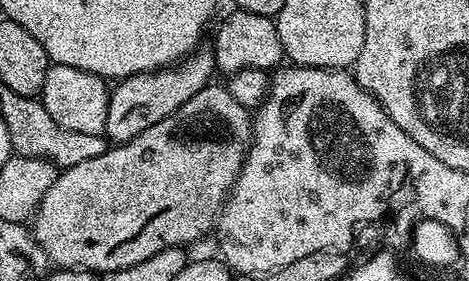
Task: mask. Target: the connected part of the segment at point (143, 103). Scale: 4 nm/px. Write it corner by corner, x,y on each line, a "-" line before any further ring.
198,48
188,58
172,66
164,66
162,70
120,79
109,91
104,137
116,144
139,136
139,132
147,132
151,124
159,124
159,120
183,108
183,104
187,104
187,100
191,100
195,92
210,85
214,81
213,74
216,70
212,49

